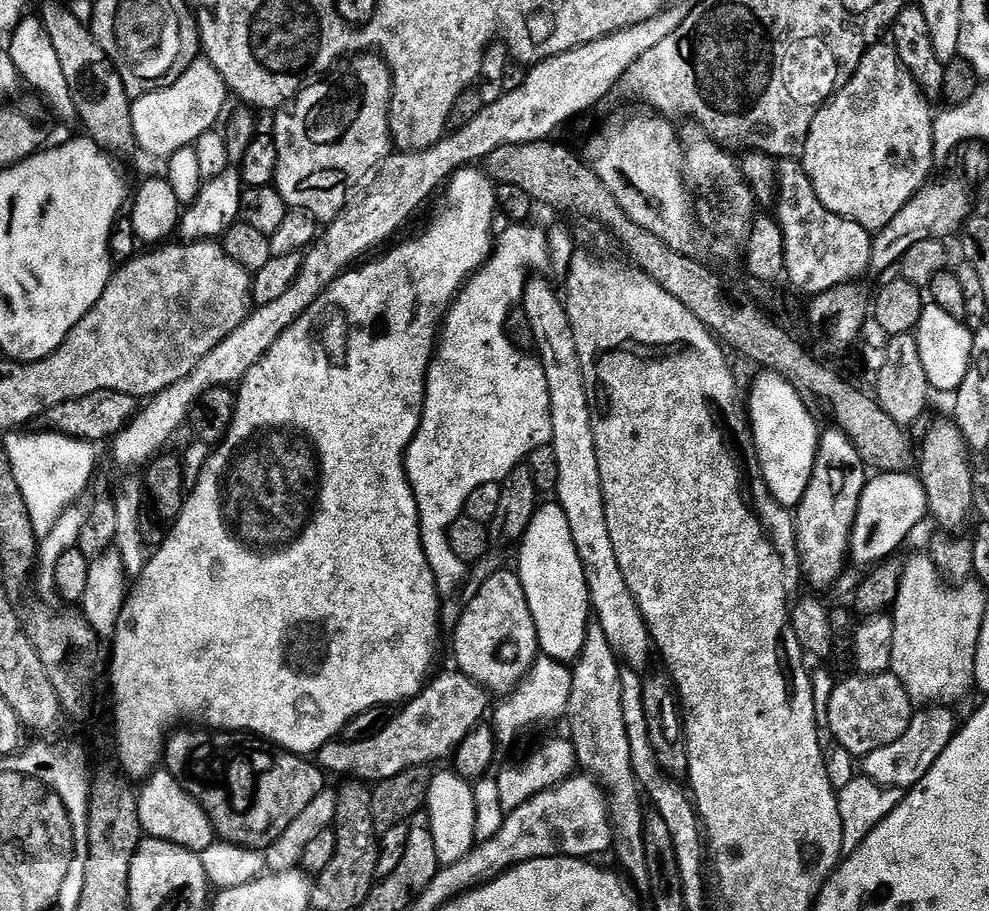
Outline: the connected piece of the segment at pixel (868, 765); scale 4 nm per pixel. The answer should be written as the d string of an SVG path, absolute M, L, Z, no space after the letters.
M928 706L925 710L917 711L912 719L910 730L902 734L889 744L881 744L873 747L872 752L864 760L864 768L873 776L877 785L893 786L898 790L906 790L915 786L922 778L926 778L928 771L938 762L938 758L946 750L946 746L952 741L952 737L958 731L956 716L948 706Z

